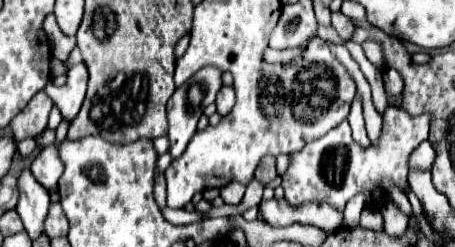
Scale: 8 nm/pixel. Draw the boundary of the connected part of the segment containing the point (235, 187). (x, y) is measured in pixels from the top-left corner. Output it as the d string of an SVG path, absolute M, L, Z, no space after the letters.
M232 181L232 183L228 183L226 187L222 187L220 189L220 195L222 195L222 199L226 201L226 203L240 203L240 199L244 197L244 191L246 191L246 185L242 185L242 183L238 183L238 181Z

